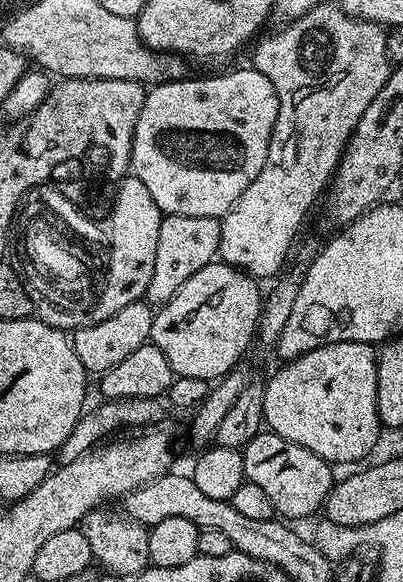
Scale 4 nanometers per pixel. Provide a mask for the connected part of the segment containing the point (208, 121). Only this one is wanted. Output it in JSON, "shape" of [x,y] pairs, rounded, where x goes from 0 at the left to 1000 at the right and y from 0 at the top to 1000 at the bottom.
{"shape":[[[630,117],[573,120],[536,134],[474,132],[400,141],[362,156],[350,199],[335,215],[320,292],[350,309],[350,316],[360,316],[407,371],[437,368],[551,376],[578,351],[588,351],[598,330],[638,309],[638,296],[658,289],[692,174],[677,144],[667,144],[667,131]]]}

